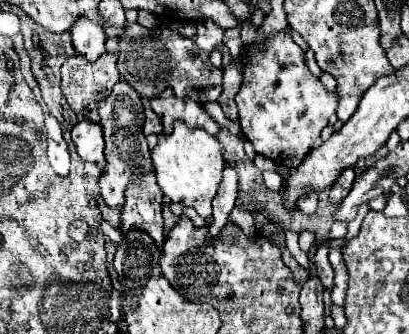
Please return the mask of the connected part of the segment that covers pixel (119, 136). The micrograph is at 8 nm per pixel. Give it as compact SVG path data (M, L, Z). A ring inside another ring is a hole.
M119 80L113 88L113 94L105 102L101 102L99 114L101 114L103 136L105 136L105 158L107 158L107 168L99 180L99 188L109 208L121 208L123 192L127 184L133 180L133 176L141 176L143 172L153 172L147 138L143 134L143 120L145 120L143 104L139 94L131 90L125 80Z

